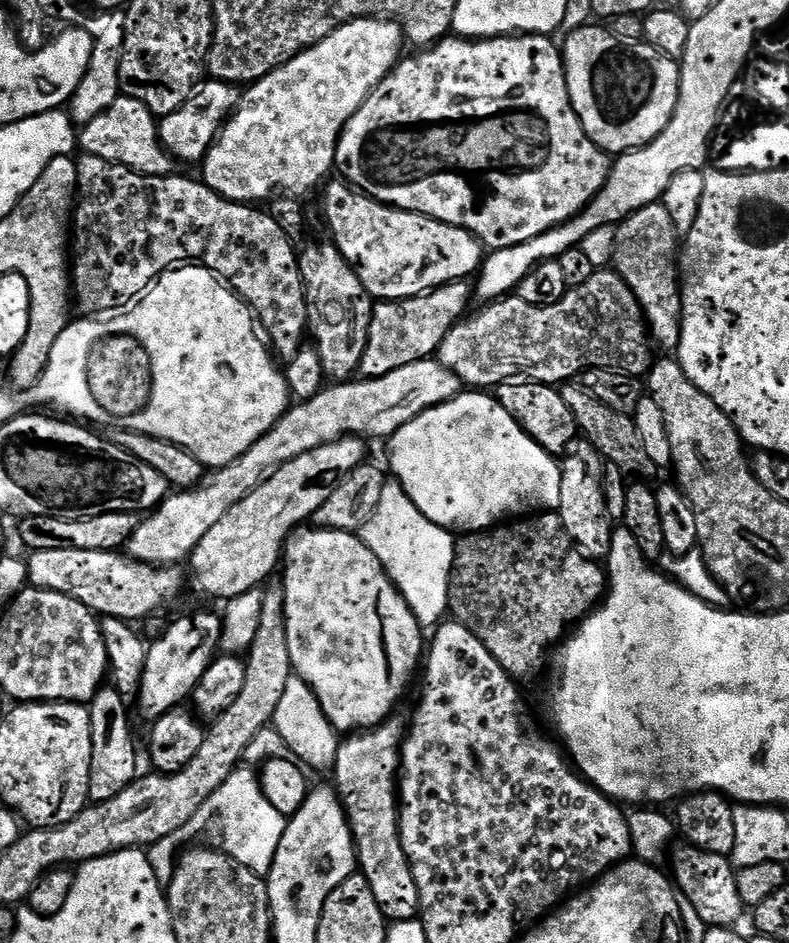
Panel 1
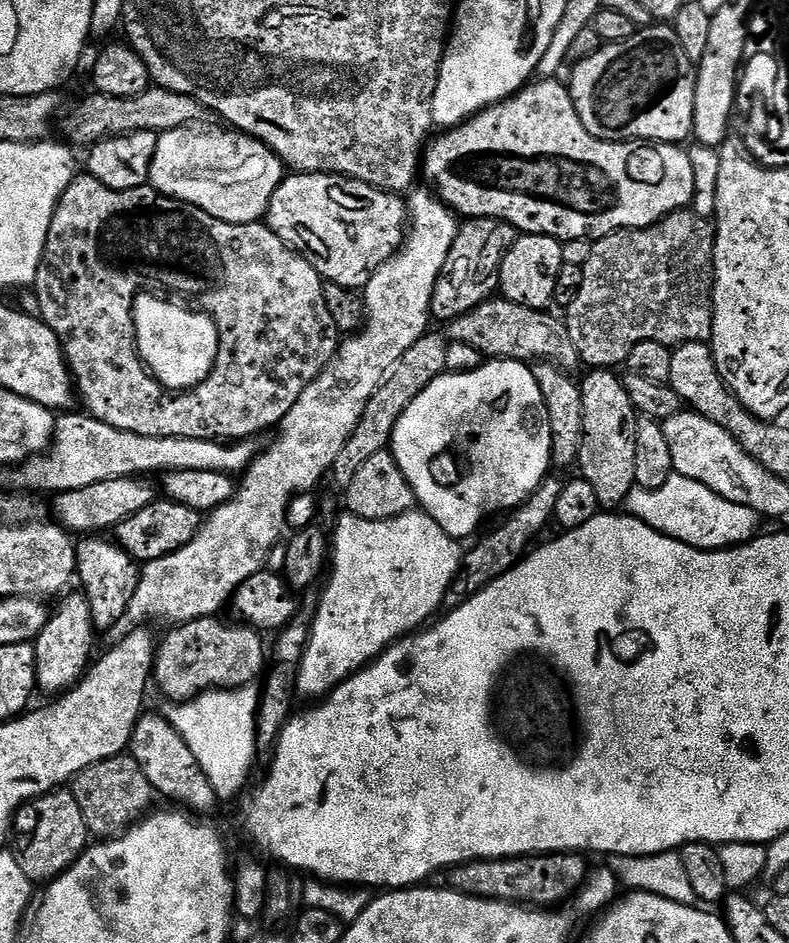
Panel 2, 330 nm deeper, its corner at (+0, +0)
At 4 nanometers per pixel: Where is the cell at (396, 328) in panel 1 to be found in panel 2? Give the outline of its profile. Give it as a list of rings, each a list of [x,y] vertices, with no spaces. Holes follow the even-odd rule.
[[[485,216],[465,219],[459,225],[450,258],[434,286],[431,319],[441,322],[456,320],[489,299],[499,289],[502,258],[517,235],[516,227],[504,220],[491,220]]]

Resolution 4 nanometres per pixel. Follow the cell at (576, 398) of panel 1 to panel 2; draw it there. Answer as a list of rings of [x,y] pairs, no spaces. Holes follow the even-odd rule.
[[[489,298],[465,316],[447,321],[446,336],[474,346],[485,358],[493,360],[519,360],[521,362],[547,362],[565,370],[581,367],[582,361],[574,342],[570,342],[570,330],[563,319],[551,316],[551,311],[530,310],[530,306],[518,306],[503,298]]]

